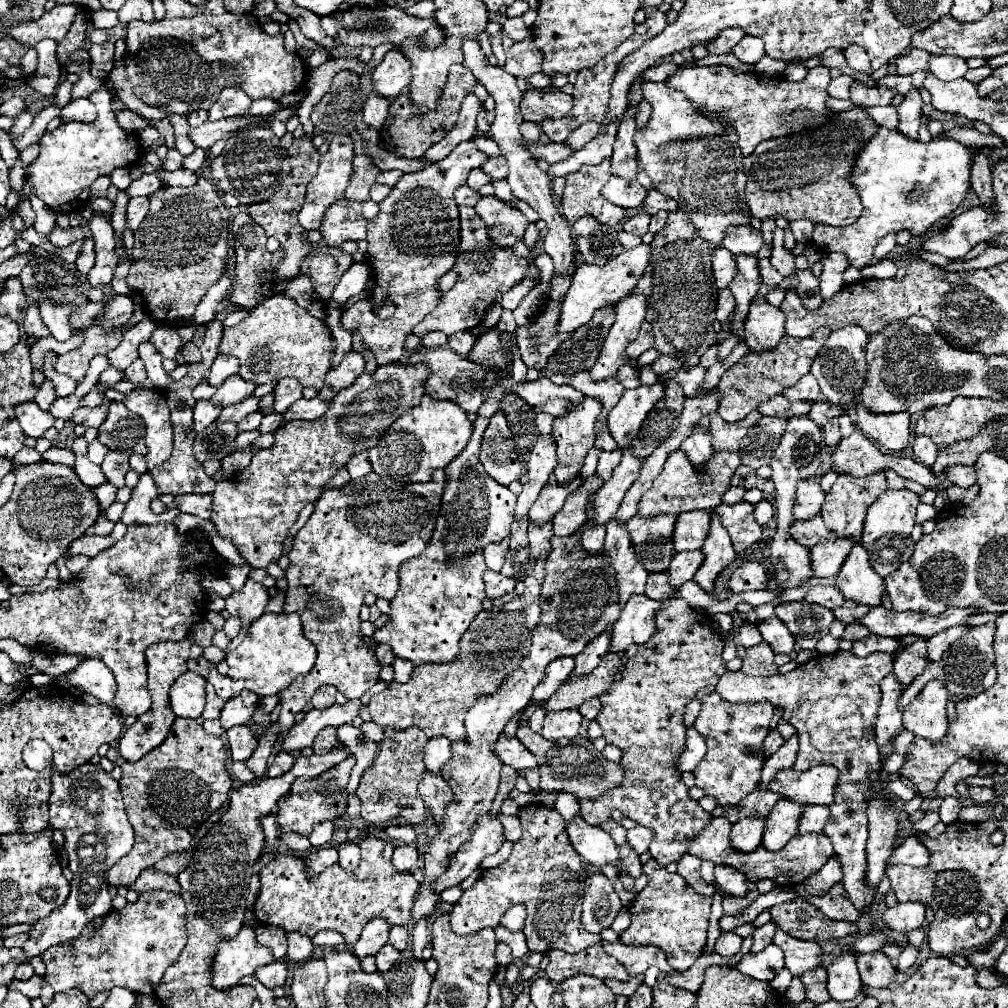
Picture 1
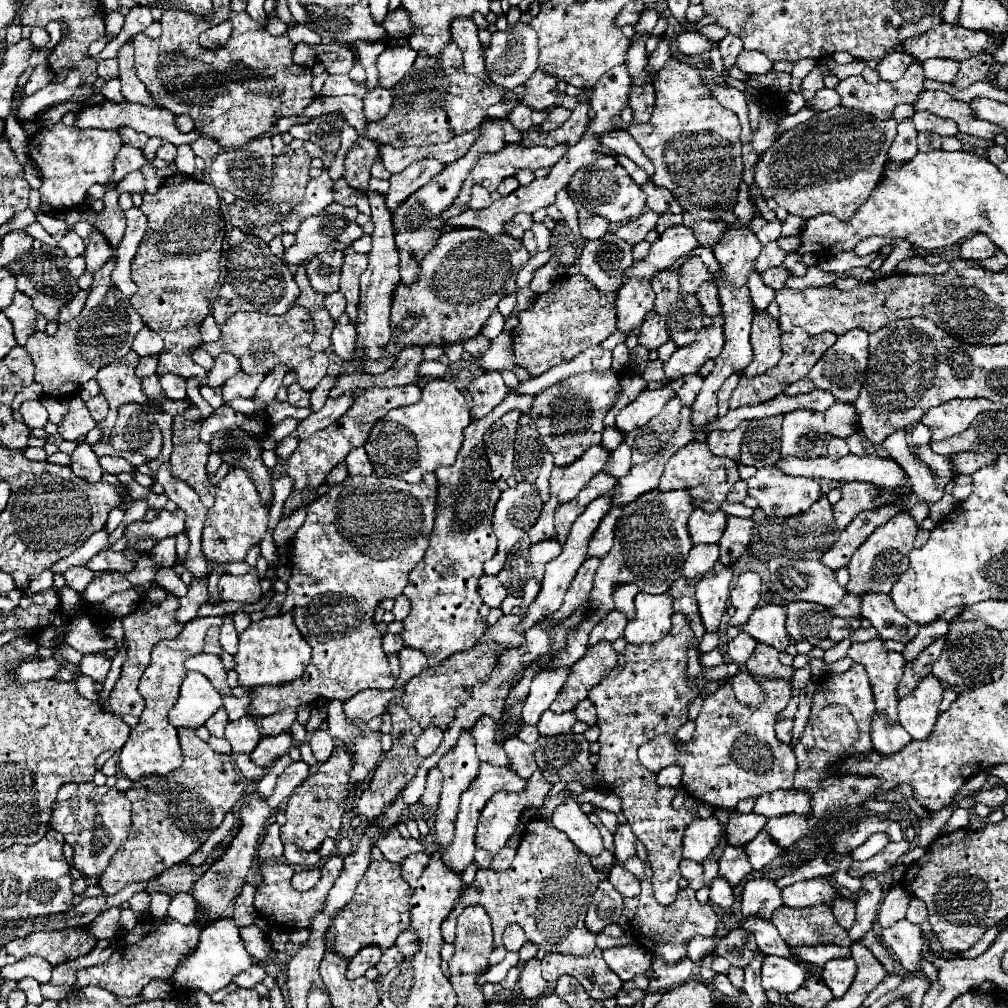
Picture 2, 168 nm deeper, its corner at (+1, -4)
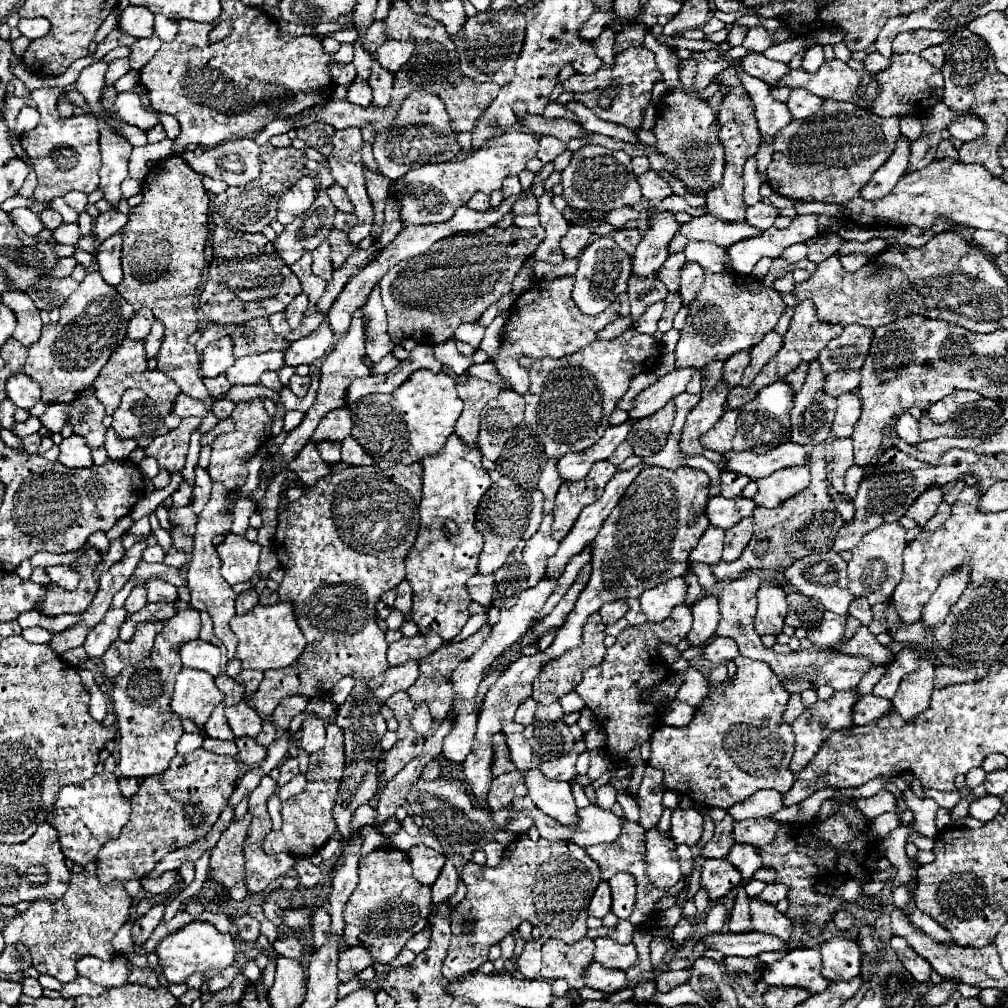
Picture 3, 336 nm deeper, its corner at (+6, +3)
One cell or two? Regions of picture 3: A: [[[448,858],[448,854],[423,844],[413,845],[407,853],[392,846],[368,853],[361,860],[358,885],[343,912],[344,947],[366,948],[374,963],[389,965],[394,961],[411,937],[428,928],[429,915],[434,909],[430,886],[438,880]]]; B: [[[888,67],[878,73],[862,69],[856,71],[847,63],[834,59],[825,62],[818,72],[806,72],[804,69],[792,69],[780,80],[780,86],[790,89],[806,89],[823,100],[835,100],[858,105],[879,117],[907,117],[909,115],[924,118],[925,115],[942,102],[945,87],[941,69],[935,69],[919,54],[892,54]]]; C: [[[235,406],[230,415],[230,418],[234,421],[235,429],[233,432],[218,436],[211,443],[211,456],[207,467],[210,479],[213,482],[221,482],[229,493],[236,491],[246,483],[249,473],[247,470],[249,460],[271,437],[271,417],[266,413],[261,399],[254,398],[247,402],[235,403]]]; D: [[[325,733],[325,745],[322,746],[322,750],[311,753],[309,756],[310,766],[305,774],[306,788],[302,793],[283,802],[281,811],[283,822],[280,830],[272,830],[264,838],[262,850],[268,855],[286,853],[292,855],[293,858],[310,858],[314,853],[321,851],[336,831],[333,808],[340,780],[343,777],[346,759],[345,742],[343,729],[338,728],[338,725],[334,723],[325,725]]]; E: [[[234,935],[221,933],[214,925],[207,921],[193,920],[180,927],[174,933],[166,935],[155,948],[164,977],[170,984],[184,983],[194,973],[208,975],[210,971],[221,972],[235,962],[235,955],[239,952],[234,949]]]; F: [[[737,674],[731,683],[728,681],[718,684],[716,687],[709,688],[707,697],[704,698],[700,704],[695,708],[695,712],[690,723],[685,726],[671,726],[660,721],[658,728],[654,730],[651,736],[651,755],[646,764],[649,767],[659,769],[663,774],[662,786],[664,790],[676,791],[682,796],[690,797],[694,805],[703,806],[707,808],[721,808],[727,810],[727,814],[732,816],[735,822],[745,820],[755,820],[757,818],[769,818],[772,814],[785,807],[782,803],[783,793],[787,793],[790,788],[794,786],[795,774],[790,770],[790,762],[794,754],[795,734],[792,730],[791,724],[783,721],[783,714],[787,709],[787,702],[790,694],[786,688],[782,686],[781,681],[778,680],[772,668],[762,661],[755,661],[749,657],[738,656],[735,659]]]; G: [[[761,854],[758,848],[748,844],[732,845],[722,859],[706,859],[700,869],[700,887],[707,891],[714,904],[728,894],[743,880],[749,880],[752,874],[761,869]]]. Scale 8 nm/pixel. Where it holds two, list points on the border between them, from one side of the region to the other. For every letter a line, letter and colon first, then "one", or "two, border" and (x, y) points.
A: two, border (407, 853), (413, 876), (419, 882), (429, 886)
B: one
C: one
D: one
E: one
F: two, border (782, 793), (776, 789), (761, 788), (744, 800), (734, 802), (726, 809)
G: two, border (724, 860), (727, 860), (743, 879)

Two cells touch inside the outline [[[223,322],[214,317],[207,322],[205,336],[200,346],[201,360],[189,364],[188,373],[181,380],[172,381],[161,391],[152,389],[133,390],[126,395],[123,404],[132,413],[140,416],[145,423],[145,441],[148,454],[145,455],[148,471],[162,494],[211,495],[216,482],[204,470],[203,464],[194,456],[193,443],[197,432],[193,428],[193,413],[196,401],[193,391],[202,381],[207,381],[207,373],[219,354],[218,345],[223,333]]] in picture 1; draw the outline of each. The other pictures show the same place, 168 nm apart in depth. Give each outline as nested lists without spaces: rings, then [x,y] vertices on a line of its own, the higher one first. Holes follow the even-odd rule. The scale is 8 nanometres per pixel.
[[[214,317],[207,322],[205,336],[200,346],[201,360],[197,363],[189,364],[188,373],[181,380],[172,381],[168,388],[164,389],[164,397],[171,413],[171,423],[173,429],[173,450],[172,455],[160,466],[156,466],[149,471],[162,494],[173,494],[175,497],[181,495],[211,495],[214,493],[216,482],[204,470],[203,464],[194,456],[193,443],[197,432],[193,428],[193,413],[196,401],[193,391],[202,381],[207,381],[207,373],[214,360],[219,354],[218,345],[223,333],[223,322]]]
[[[152,389],[133,390],[126,395],[123,404],[128,407],[132,413],[140,416],[145,423],[145,441],[148,448],[148,454],[145,455],[148,471],[152,471],[156,466],[168,460],[173,450],[173,429],[171,423],[171,413],[167,406],[167,400],[164,397],[164,390],[154,391]]]

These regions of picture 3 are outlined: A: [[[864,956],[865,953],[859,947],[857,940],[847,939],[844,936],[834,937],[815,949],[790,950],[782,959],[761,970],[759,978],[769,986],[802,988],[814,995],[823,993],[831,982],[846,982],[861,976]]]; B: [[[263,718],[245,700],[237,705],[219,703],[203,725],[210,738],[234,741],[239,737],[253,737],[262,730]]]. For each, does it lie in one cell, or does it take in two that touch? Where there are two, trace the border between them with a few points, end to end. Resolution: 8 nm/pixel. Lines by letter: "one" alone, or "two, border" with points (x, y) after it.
A: two, border (818, 947), (821, 973), (830, 982)
B: two, border (225, 706), (224, 715), (235, 737)

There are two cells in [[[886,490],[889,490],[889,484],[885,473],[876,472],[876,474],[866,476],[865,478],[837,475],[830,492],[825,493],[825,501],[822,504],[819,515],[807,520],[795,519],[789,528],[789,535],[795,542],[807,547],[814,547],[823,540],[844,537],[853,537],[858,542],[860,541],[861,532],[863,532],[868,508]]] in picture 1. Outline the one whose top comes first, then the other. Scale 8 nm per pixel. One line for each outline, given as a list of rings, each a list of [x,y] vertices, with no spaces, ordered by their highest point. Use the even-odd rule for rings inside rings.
[[[885,473],[866,476],[865,478],[854,478],[854,476],[837,475],[830,492],[825,493],[825,501],[822,504],[819,516],[823,518],[830,530],[837,535],[836,538],[853,537],[860,541],[863,532],[864,521],[868,513],[868,508],[875,503],[881,494],[889,490],[889,484]]]
[[[819,515],[807,520],[795,519],[789,528],[789,535],[795,542],[807,547],[814,547],[820,541],[833,540],[837,537]]]

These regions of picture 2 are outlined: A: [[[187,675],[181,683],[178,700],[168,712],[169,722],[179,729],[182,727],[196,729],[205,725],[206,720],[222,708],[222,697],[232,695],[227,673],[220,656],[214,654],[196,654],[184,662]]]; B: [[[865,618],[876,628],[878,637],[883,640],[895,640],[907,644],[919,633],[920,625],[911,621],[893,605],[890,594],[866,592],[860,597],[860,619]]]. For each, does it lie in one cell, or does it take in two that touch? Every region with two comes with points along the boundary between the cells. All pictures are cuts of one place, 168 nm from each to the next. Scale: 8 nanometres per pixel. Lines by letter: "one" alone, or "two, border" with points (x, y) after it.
A: two, border (187, 671), (192, 670), (201, 673), (221, 697)
B: one

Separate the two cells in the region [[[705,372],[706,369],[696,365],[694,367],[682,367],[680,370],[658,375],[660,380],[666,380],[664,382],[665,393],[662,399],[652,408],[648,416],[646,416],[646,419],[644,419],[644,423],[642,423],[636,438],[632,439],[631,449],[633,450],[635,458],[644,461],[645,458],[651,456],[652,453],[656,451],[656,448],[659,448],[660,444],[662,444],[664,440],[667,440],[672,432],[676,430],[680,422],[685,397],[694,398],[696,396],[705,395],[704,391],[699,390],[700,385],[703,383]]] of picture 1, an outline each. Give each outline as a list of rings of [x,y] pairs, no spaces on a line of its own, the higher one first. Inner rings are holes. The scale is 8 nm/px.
[[[696,365],[694,367],[682,367],[680,370],[658,375],[658,378],[666,381],[674,380],[677,384],[680,384],[681,391],[684,392],[685,397],[694,398],[696,396],[705,395],[704,391],[699,390],[700,385],[703,383],[705,372],[706,369]]]
[[[672,379],[665,381],[664,385],[664,396],[646,416],[636,438],[632,439],[633,455],[640,461],[651,456],[676,430],[680,422],[685,394],[681,391],[680,384]]]

